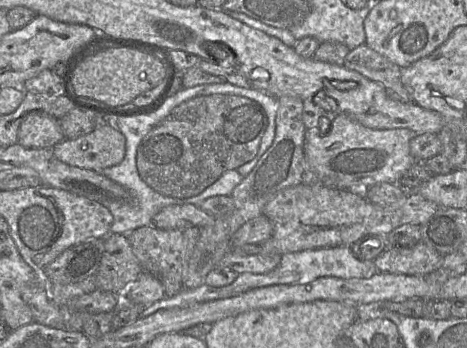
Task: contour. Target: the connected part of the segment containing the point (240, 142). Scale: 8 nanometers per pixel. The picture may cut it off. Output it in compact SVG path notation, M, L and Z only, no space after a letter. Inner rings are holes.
M226 94L193 97L176 106L144 136L136 154L138 174L164 196L196 197L225 172L254 159L267 127L266 111L252 99Z

